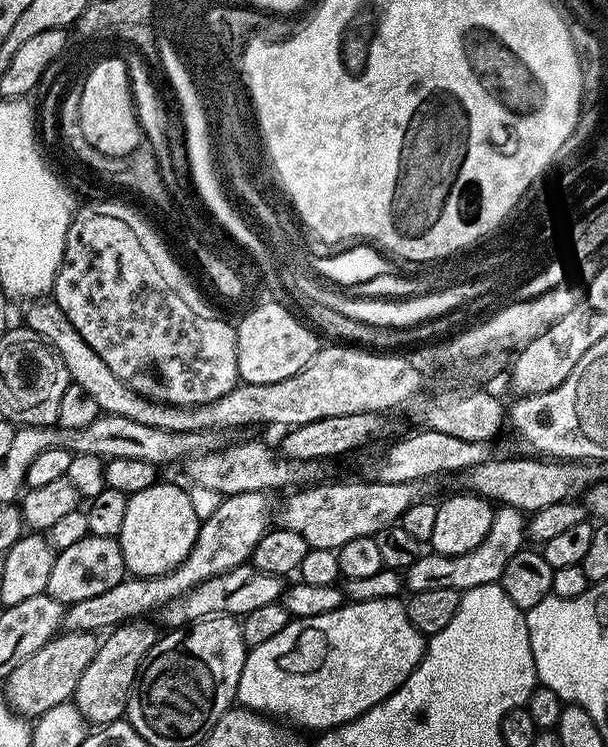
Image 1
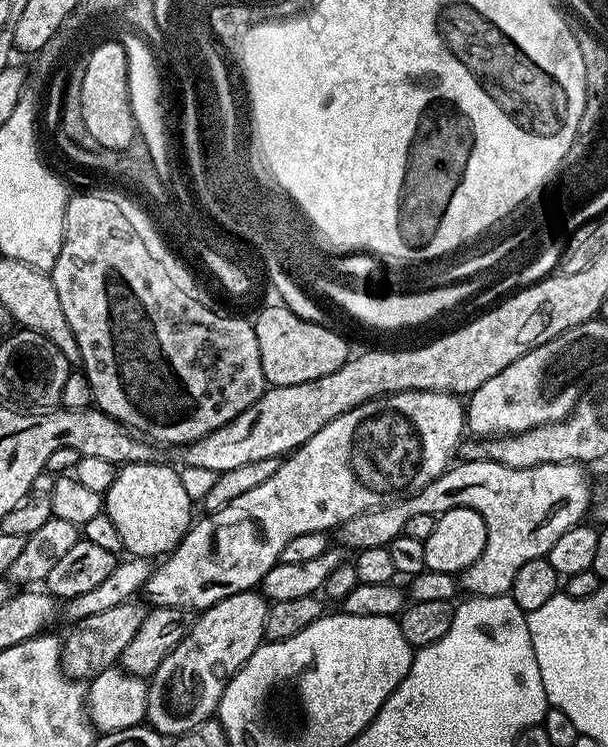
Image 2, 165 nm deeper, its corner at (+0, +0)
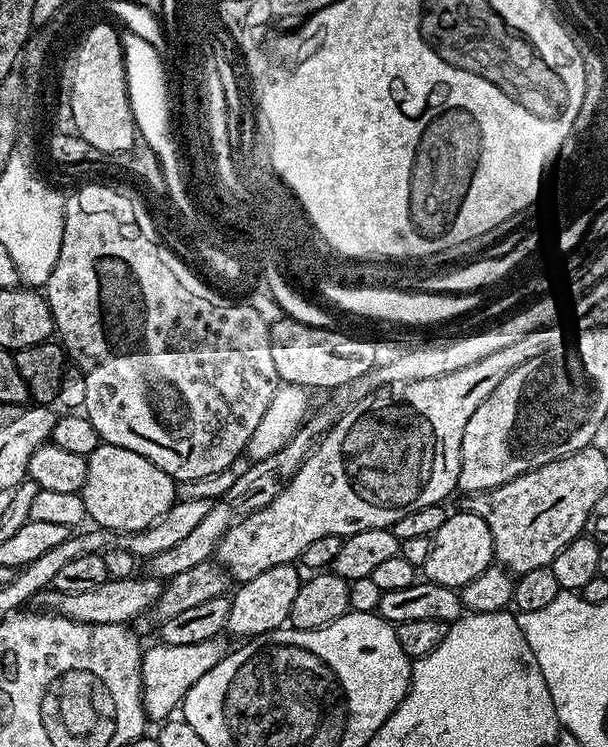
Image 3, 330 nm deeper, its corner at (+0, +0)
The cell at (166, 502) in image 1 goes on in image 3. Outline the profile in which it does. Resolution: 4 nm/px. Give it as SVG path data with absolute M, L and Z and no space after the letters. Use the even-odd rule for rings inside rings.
M102 442L86 459L86 482L79 494L88 511L87 519L92 520L95 527L108 528L111 532L137 532L162 518L162 514L166 514L166 510L170 510L170 506L178 499L177 481L167 476L158 466L154 466L154 462L142 458L142 454L134 454L134 450L122 450L122 446Z

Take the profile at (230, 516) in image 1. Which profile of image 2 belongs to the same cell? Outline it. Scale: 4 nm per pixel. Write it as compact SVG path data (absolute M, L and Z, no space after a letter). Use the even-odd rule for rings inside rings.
M394 392L358 405L322 426L314 438L281 462L262 486L254 486L254 490L234 498L222 510L201 515L201 520L199 517L193 523L180 545L153 567L143 599L152 608L174 606L203 610L234 594L255 589L263 581L266 570L280 563L282 549L298 538L298 534L331 533L358 514L404 500L434 482L457 457L462 443L460 435L465 432L465 405L459 395L450 392Z

